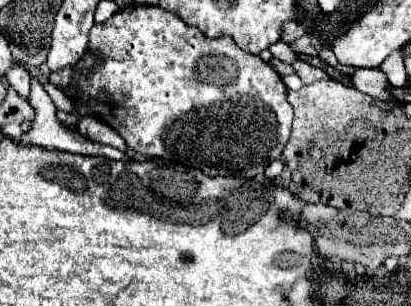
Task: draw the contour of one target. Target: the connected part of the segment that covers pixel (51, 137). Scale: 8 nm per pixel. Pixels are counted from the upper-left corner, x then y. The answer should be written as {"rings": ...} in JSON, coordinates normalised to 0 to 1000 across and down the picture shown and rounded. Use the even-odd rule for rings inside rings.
{"rings":[[[78,255],[78,301],[73,301],[68,327],[78,327],[78,346],[88,353],[88,392],[78,399],[78,425],[68,438],[58,438],[44,464],[161,490],[161,497],[180,497],[180,503],[258,510],[268,523],[311,523],[311,510],[302,497],[292,497],[273,477],[248,477],[248,471],[219,464],[204,444],[185,451],[185,431],[161,431],[151,418],[151,405],[136,392],[136,353],[92,255]]]}

